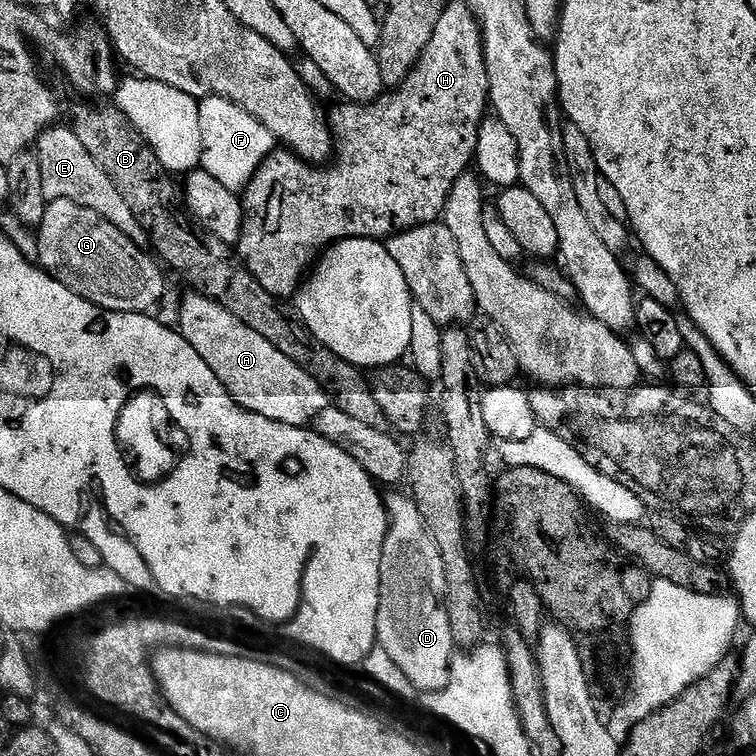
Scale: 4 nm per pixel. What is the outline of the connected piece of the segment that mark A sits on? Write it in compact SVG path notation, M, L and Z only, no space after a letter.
M192 290L187 294L189 296L180 304L178 331L186 342L190 342L190 346L194 346L194 350L198 350L198 358L202 358L202 362L206 362L210 370L214 370L218 382L226 386L236 403L254 414L262 414L262 418L270 418L274 422L282 422L295 428L309 427L318 418L318 414L330 407L323 386L310 373L302 370L302 366L290 362L290 358L286 358L282 350L274 350L274 346L270 346L270 342L266 342L262 334L254 334L254 330L250 330L246 322L238 322L238 318L234 318L230 310L218 306L218 302L214 302L203 292Z

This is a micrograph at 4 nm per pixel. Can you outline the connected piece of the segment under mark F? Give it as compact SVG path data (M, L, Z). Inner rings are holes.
M205 96L199 101L198 126L202 130L200 168L210 178L218 178L226 190L240 194L262 162L277 147L277 140L256 118L221 96Z

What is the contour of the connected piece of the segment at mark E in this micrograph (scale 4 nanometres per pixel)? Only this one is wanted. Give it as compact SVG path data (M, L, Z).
M53 126L45 128L36 139L34 151L38 158L38 167L42 173L42 194L49 202L53 200L65 200L74 202L86 210L94 210L94 214L102 214L106 222L118 226L122 234L126 234L138 245L148 244L148 235L138 226L138 218L134 218L134 213L130 211L130 206L122 199L122 194L118 194L114 182L106 178L106 173L100 169L98 162L90 158L86 146L78 142L78 136L74 134L71 127Z

